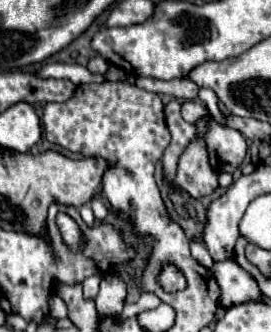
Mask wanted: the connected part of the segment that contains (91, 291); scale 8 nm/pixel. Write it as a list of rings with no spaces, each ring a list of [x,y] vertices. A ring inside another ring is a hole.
[[[99,275],[87,277],[87,279],[83,281],[83,297],[85,297],[85,299],[95,299],[95,297],[97,297],[97,293],[99,293],[99,281],[101,281]]]

